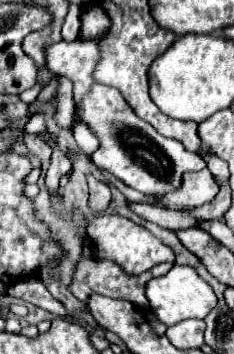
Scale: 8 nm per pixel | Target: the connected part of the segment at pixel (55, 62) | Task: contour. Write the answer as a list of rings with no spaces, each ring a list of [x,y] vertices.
[[[58,41],[44,47],[46,67],[50,73],[64,75],[74,85],[74,101],[84,97],[84,91],[94,83],[90,73],[98,59],[98,47],[92,41]]]

